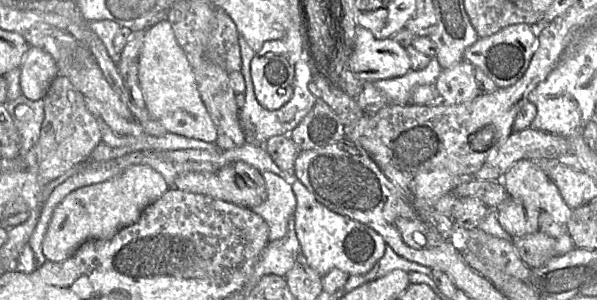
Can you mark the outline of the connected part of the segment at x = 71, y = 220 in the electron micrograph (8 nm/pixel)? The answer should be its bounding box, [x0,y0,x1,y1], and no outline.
[42,164,169,262]

